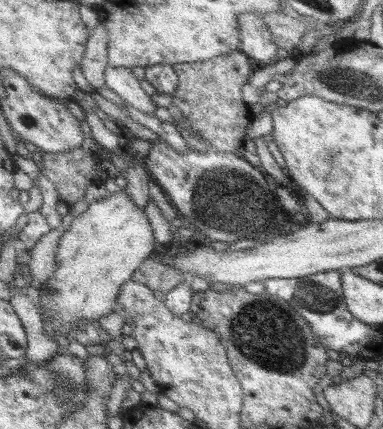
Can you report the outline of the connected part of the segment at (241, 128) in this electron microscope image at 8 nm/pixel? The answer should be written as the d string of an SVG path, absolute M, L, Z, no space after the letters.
M242 50L216 57L206 62L181 63L175 65L180 76L179 88L174 104L189 120L195 134L219 152L237 152L245 146L247 129L251 129L253 119L249 105L243 97L245 85L250 83L257 70L257 64Z

